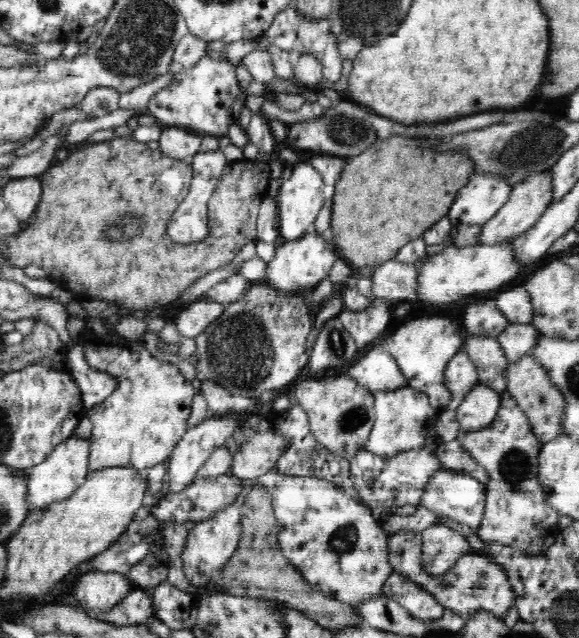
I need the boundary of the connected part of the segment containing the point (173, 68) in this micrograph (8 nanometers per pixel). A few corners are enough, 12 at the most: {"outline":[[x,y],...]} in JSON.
{"outline":[[187,32],[175,47],[169,72],[178,75],[210,56],[207,42]]}

